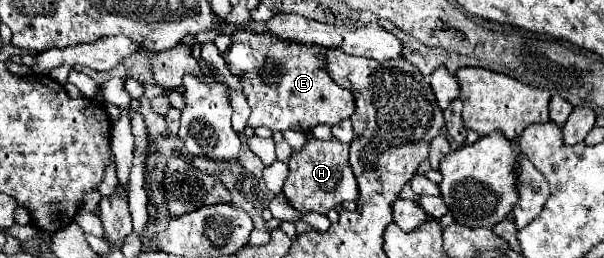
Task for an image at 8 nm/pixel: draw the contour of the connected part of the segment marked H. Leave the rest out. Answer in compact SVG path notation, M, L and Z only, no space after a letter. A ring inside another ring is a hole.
M335 136L331 140L309 138L305 146L295 150L289 158L289 176L283 184L283 194L295 210L321 214L339 208L347 200L357 200L359 190L349 166L349 144L337 140Z

